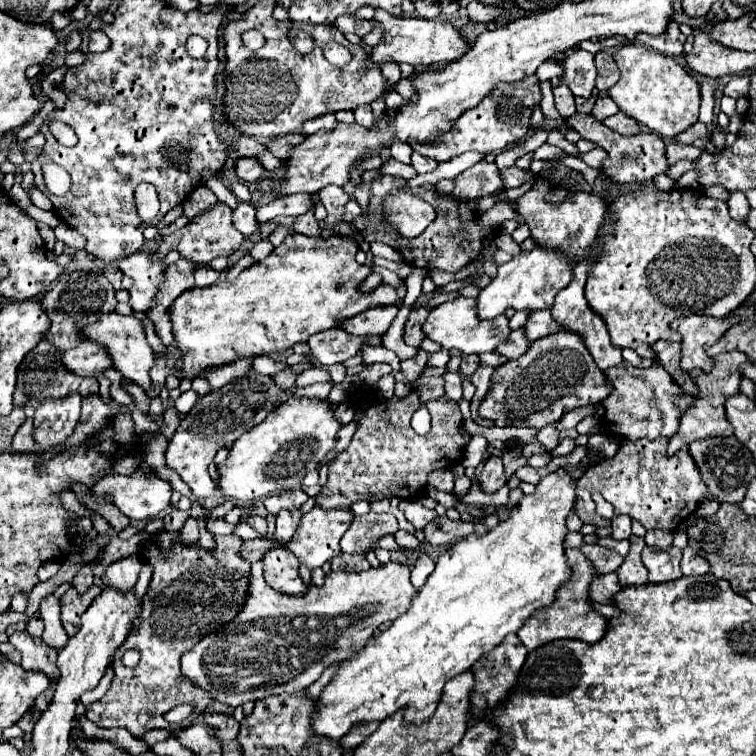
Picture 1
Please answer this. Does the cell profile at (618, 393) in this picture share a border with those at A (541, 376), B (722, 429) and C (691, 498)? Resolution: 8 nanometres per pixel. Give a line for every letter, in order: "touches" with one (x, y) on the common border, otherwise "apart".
A: touches (608, 383)
B: touches (681, 417)
C: touches (645, 438)

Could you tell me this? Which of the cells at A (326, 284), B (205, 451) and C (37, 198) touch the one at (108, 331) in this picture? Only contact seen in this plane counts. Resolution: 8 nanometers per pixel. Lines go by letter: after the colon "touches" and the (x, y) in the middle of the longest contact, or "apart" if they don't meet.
A: touches (150, 373)
B: apart
C: apart

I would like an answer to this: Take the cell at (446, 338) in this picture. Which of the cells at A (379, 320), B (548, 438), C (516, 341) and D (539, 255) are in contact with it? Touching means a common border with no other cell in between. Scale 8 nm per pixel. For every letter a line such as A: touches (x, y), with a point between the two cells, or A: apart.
A: apart
B: apart
C: touches (503, 340)
D: touches (484, 319)

